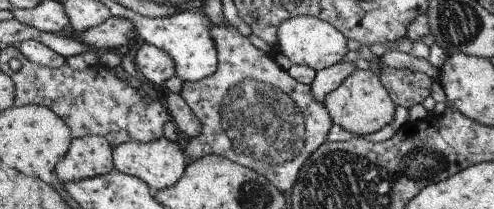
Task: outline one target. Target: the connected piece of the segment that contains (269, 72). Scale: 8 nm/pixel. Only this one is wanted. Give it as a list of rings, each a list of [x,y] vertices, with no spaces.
[[[213,24],[211,34],[218,52],[217,70],[203,80],[184,81],[179,93],[202,124],[199,136],[183,139],[187,162],[212,154],[224,156],[263,175],[282,193],[291,190],[301,165],[327,139],[333,124],[328,110],[322,102],[314,99],[311,85],[297,82],[268,53],[257,49],[249,37],[242,36],[231,26],[217,27]]]

